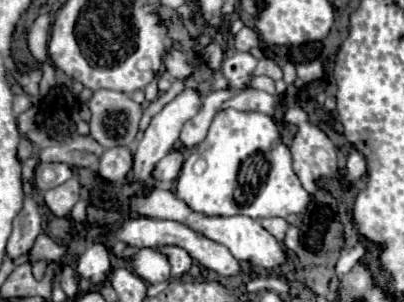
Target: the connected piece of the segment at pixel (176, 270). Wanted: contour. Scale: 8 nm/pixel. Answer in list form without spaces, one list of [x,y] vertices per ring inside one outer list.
[[[159,246],[155,250],[167,256],[167,260],[171,264],[171,274],[173,276],[183,276],[189,270],[189,266],[193,264],[191,256],[183,248],[179,248],[179,246]]]

